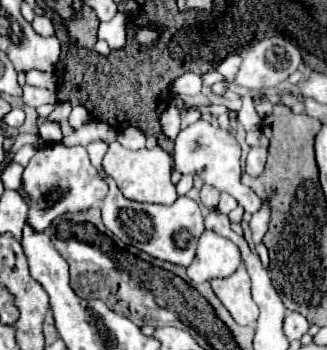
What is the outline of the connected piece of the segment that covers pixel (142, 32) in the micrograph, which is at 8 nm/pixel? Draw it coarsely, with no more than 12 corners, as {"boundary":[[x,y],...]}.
{"boundary":[[140,28],[136,38],[142,46],[152,46],[158,34],[152,28]]}

